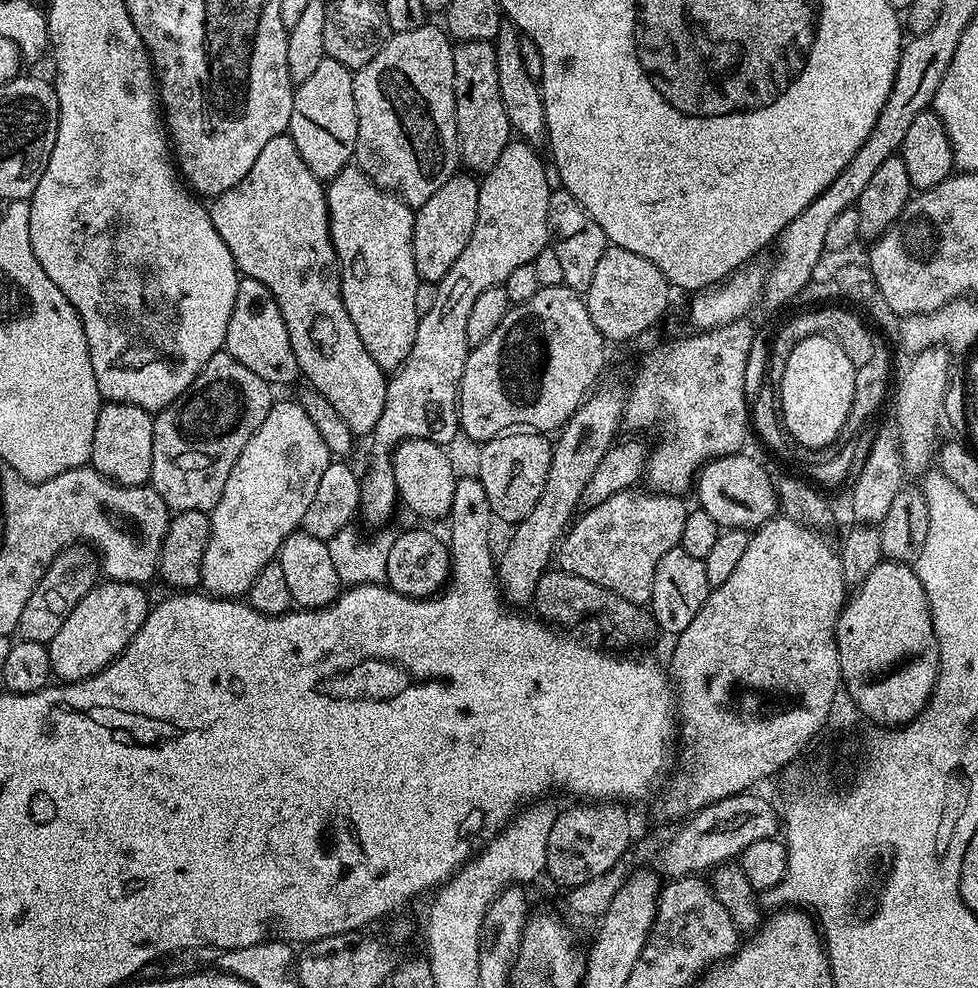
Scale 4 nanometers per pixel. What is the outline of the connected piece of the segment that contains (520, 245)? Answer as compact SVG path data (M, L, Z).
M513 139L502 150L498 162L489 172L483 173L479 181L477 221L474 222L470 240L457 260L449 268L449 272L436 284L438 298L434 298L434 307L425 316L420 317L418 330L414 334L414 346L404 367L391 373L386 390L386 406L382 406L382 418L378 418L378 426L371 432L372 452L376 457L369 462L368 473L363 473L360 482L359 515L364 516L368 524L375 520L384 520L395 508L398 508L394 470L392 469L392 450L404 440L429 440L441 446L448 446L460 432L460 379L468 361L470 345L466 338L466 318L470 318L470 309L482 290L499 288L510 278L518 266L532 263L532 259L541 250L549 247L548 231L548 199L553 189L548 188L548 172L544 169L544 160L535 152L531 143L523 139Z

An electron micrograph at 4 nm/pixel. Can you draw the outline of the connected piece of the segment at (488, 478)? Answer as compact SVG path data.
M509 430L492 440L483 441L481 448L484 449L480 452L478 475L483 488L486 489L488 499L486 506L497 521L505 520L508 526L519 524L522 518L526 518L526 514L530 514L530 510L534 510L538 498L542 498L542 490L546 486L546 478L550 474L550 462L552 461L553 441L548 439L547 435L535 430Z

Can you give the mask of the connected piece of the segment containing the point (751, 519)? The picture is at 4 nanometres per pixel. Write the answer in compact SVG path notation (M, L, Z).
M737 454L734 456L721 456L719 460L709 460L700 469L694 481L694 493L698 499L699 507L714 518L714 522L720 524L721 529L742 528L745 530L755 530L766 521L773 519L777 515L778 505L776 497L776 486L773 477L768 477L768 472L752 456Z

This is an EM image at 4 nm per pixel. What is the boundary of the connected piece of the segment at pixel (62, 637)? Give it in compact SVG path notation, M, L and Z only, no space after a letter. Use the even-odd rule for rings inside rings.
M109 579L97 583L96 587L90 589L86 598L82 598L82 602L78 602L78 606L70 610L66 622L62 622L62 630L58 630L58 634L54 634L54 638L46 646L50 654L53 677L60 682L85 680L97 676L106 665L118 659L148 617L150 603L148 604L148 596L144 591L139 584Z

